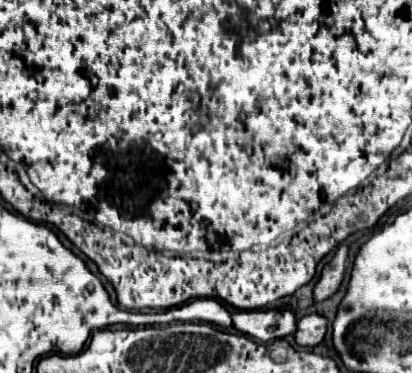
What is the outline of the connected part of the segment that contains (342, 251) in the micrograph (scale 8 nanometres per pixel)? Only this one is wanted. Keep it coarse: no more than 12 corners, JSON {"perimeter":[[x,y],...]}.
{"perimeter":[[340,245],[322,269],[316,301],[324,301],[342,285],[348,247]]}

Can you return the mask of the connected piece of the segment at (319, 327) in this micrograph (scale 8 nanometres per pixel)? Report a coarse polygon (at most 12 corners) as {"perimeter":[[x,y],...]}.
{"perimeter":[[318,313],[298,321],[296,341],[316,347],[324,339],[328,319]]}

